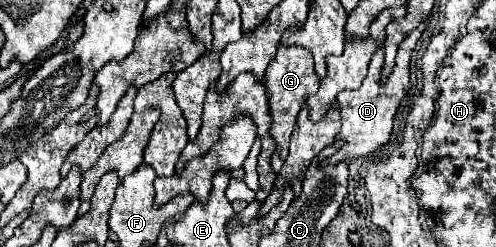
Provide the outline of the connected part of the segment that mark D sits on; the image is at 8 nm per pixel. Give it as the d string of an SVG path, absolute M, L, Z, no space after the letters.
M420 24L418 28L414 28L404 42L398 48L398 56L396 56L396 66L394 72L390 74L390 78L386 80L384 86L380 86L380 66L384 64L384 50L378 48L376 54L370 60L370 68L368 68L368 76L364 78L362 86L358 90L344 90L338 94L338 104L340 104L340 114L342 114L342 132L336 136L336 140L342 140L342 148L338 148L338 152L334 156L330 156L326 160L326 164L338 166L340 162L350 162L354 158L360 156L368 156L374 154L376 150L380 150L388 140L390 140L390 132L392 132L392 120L394 114L400 106L400 100L406 96L406 92L410 90L410 54L418 42L418 38L424 32L424 24Z

